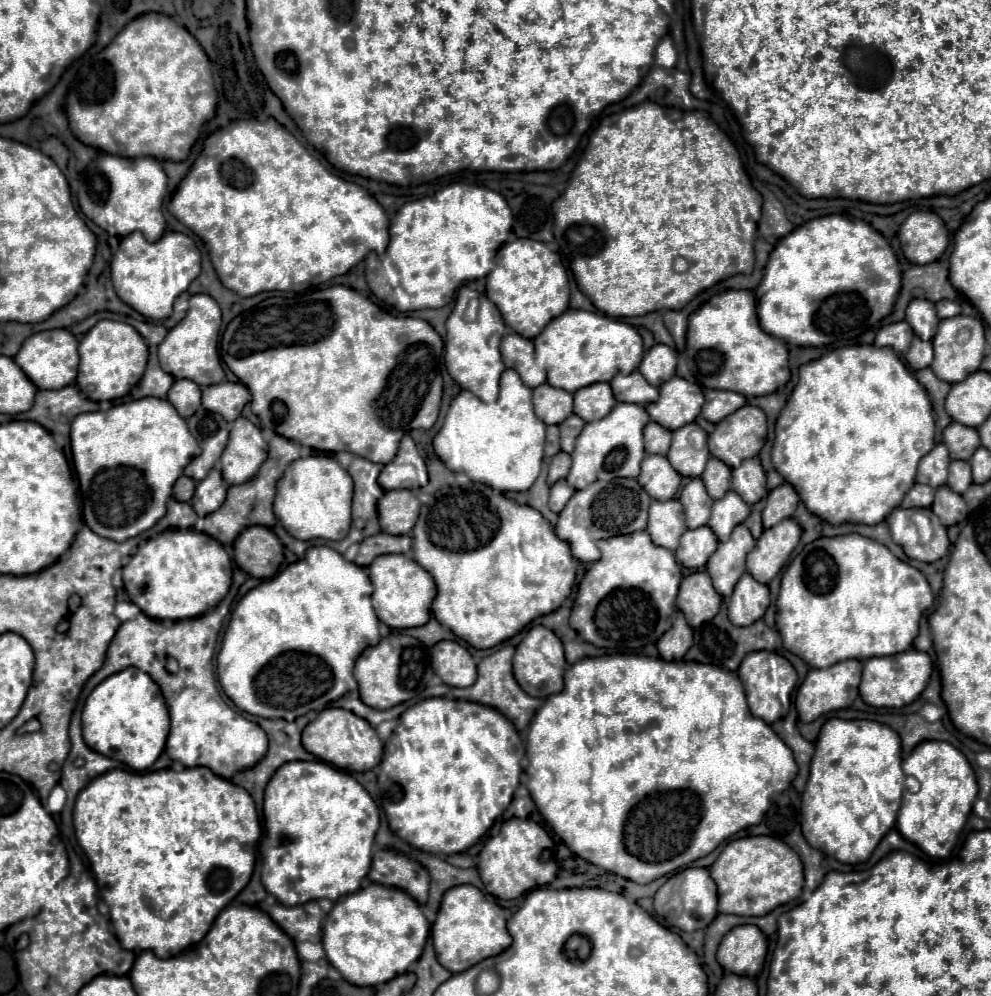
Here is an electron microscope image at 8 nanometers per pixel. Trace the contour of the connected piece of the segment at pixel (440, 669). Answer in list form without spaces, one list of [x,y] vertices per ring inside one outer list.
[[[438,642],[432,648],[432,668],[448,686],[472,686],[476,682],[476,664],[458,642]]]

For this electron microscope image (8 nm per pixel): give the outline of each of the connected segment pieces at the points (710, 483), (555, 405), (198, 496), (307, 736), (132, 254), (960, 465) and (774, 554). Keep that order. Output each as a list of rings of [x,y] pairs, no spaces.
[[[710,458],[708,460],[708,464],[706,464],[706,470],[704,470],[704,474],[700,476],[702,478],[702,482],[706,484],[706,490],[708,490],[708,494],[714,498],[714,500],[718,500],[718,498],[722,498],[728,490],[730,490],[730,468],[724,464],[724,462],[720,462],[718,458]]]
[[[542,384],[534,390],[534,410],[544,424],[560,424],[572,414],[572,394]]]
[[[214,468],[214,470],[210,470],[208,478],[204,478],[204,482],[198,482],[190,504],[196,510],[196,514],[200,518],[204,518],[206,514],[218,510],[220,504],[224,502],[224,498],[226,498],[226,484],[224,484],[220,470]]]
[[[326,708],[318,714],[316,720],[312,720],[304,732],[302,732],[302,746],[320,758],[322,762],[328,762],[340,770],[346,770],[350,774],[354,772],[368,772],[372,770],[380,758],[382,758],[382,740],[378,738],[376,730],[360,716],[356,716],[350,710],[342,708]]]
[[[140,232],[122,238],[112,258],[112,282],[122,302],[130,304],[142,316],[164,320],[172,314],[172,304],[188,284],[200,274],[200,252],[192,238],[180,232],[166,232],[158,242],[146,242]]]
[[[960,460],[950,462],[950,474],[948,474],[948,482],[946,484],[956,494],[962,494],[964,490],[968,490],[968,486],[972,484],[970,464],[968,462],[960,462]]]
[[[788,518],[762,532],[754,550],[746,558],[746,572],[768,584],[788,562],[800,540],[800,526]]]

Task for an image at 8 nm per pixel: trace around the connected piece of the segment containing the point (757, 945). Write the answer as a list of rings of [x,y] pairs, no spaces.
[[[736,926],[724,936],[716,960],[732,974],[754,978],[762,970],[766,950],[766,936],[758,926]]]

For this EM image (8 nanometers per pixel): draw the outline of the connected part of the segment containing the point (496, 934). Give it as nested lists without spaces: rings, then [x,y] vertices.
[[[466,884],[466,886],[454,886],[444,894],[438,918],[432,924],[432,942],[438,962],[446,970],[456,974],[468,970],[470,966],[490,956],[498,956],[512,944],[512,938],[506,930],[504,910],[498,904],[488,902],[486,896],[476,886]]]

